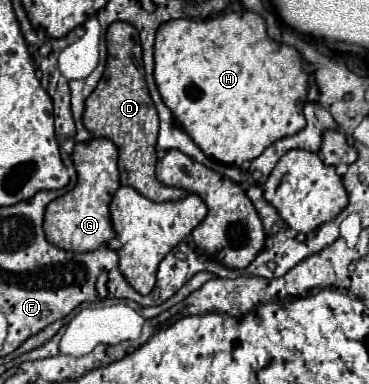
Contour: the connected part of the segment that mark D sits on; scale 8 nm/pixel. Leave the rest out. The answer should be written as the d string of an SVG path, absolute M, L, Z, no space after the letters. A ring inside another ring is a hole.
M114 22L106 30L108 44L108 62L102 80L96 90L86 100L84 110L84 126L96 138L108 138L118 146L120 160L120 180L122 186L132 186L144 198L154 202L166 200L182 200L188 196L186 190L164 186L156 180L156 138L158 138L158 112L148 94L148 86L144 80L144 62L142 62L142 46L138 30L128 22Z

